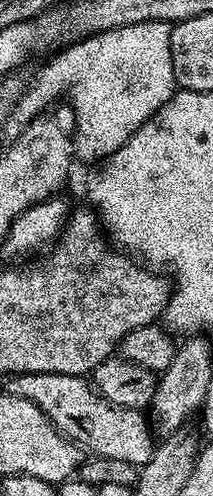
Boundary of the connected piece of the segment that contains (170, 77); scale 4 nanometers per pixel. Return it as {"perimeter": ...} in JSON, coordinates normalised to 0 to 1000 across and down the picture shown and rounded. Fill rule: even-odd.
{"perimeter":[[[714,40],[653,44],[615,52],[559,52],[540,60],[455,65],[366,81],[225,115],[230,129],[192,137],[155,179],[80,210],[80,234],[99,246],[131,246],[178,226],[235,216],[300,185],[343,177],[333,216],[362,234],[362,264],[352,268],[352,306],[366,317],[432,327],[498,323],[540,302],[559,302],[836,183],[822,141],[803,133],[803,48],[784,40]]]}

